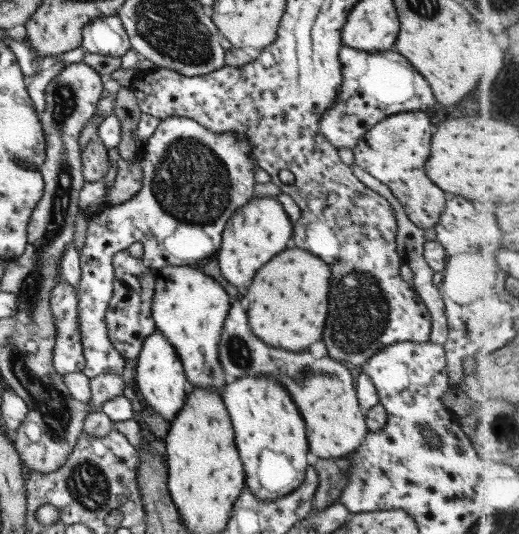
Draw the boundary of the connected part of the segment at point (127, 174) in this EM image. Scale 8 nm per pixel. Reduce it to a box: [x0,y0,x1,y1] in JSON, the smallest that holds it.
[105,148,144,206]

